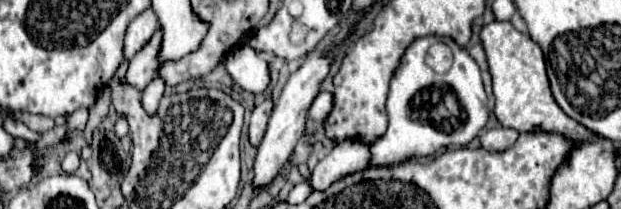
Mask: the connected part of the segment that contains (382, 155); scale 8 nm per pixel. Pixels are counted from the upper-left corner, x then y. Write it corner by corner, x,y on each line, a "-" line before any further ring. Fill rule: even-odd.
422,37
408,47
392,77
386,109
390,117
388,131
370,147
370,165
378,167
400,163
408,157
428,157
448,145
468,145
488,121
486,93
476,61
454,41
438,37
-
436,41
444,41
454,51
454,65
444,75
432,71
424,61

